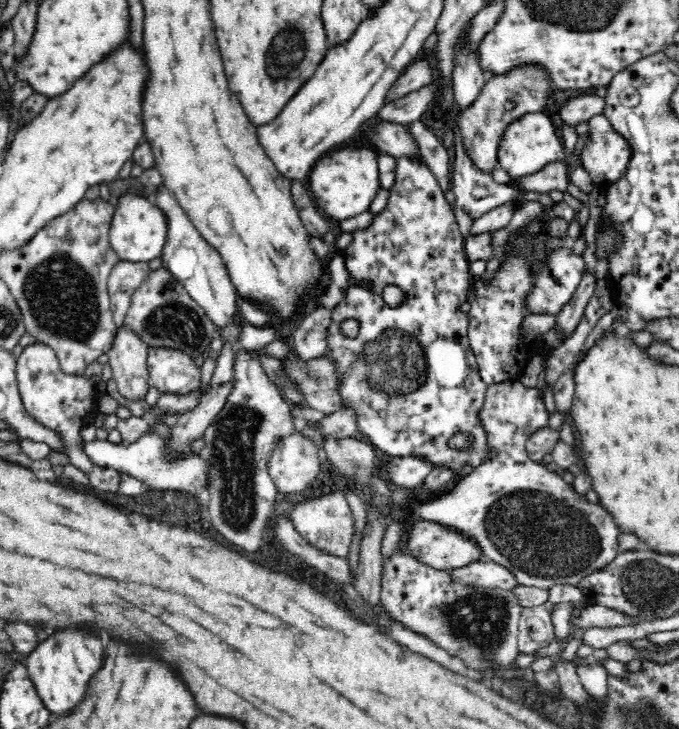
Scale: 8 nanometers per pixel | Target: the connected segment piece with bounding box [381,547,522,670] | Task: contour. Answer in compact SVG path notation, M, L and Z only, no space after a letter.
M400 547L398 551L383 564L381 578L381 604L388 610L388 614L406 624L412 632L424 634L430 638L438 648L444 648L448 654L460 658L468 668L486 670L486 668L508 668L510 662L521 652L518 650L519 619L522 606L512 591L486 589L486 587L466 586L453 582L450 574L453 571L434 569L424 562L420 562L410 554L409 550Z

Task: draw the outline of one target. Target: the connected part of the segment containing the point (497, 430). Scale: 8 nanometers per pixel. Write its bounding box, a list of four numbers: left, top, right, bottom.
[402,279,620,589]

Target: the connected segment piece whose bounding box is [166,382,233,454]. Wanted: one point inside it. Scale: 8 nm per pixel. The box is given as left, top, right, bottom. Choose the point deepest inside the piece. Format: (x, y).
(192, 425)

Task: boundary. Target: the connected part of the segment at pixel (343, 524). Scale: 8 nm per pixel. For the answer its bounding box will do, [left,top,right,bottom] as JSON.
[285,490,354,558]

